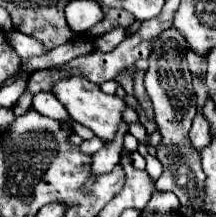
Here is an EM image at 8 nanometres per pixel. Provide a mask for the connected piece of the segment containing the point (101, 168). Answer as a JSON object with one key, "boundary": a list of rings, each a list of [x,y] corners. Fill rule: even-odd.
{"boundary":[[[127,123],[123,125],[123,133],[119,133],[119,137],[115,141],[111,141],[109,145],[105,145],[103,149],[99,149],[93,157],[91,157],[91,171],[99,177],[109,173],[115,165],[119,165],[119,153],[121,153],[121,145],[123,145],[123,135],[127,133]]]}

